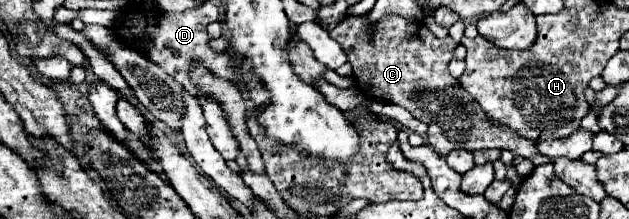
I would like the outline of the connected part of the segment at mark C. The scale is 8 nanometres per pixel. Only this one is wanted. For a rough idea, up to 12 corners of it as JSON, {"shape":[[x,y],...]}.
{"shape":[[350,16],[330,32],[362,92],[450,150],[508,148],[602,202],[596,166],[546,158],[448,72],[458,44],[422,22]]}

